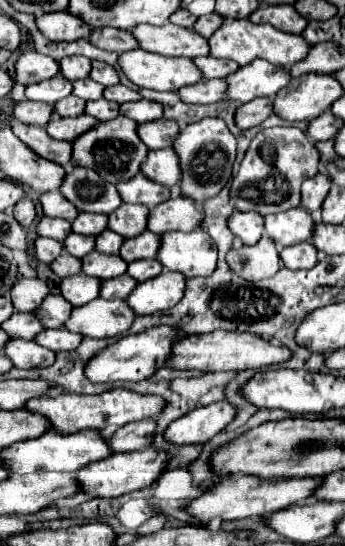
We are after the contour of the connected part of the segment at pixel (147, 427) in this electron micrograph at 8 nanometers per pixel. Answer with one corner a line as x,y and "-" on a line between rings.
139,420
133,424
125,424
111,438
109,444
115,452
135,452
151,446
153,428
157,428
155,420

